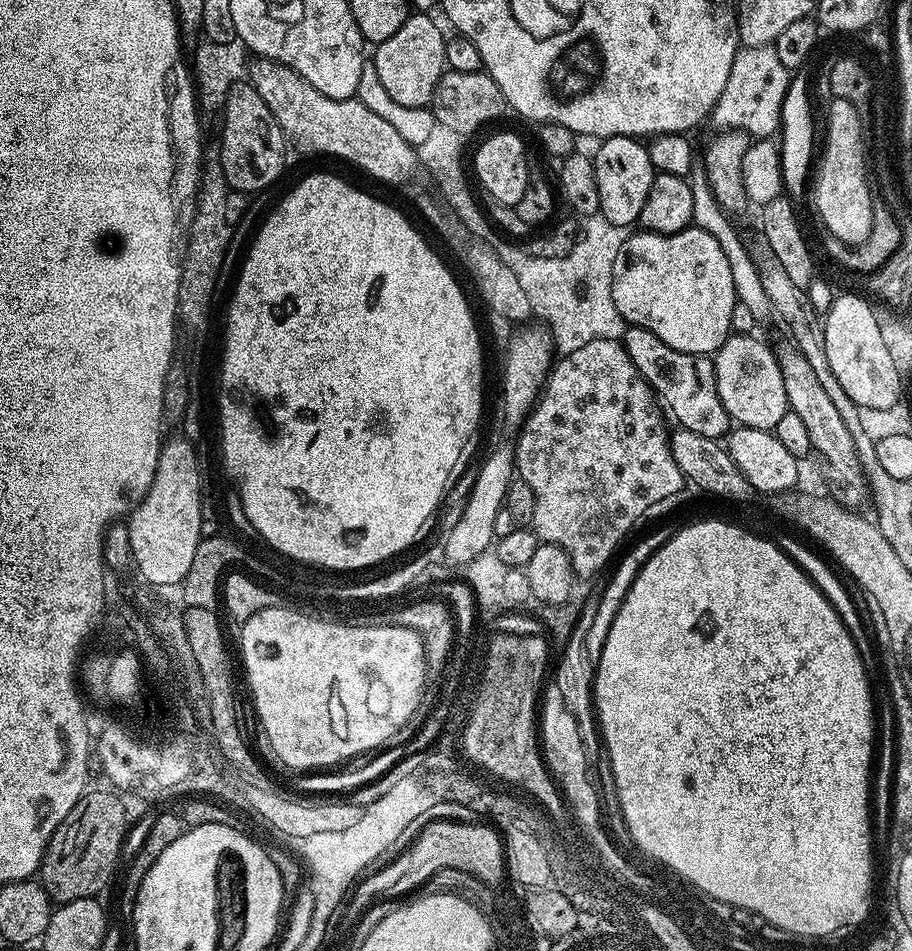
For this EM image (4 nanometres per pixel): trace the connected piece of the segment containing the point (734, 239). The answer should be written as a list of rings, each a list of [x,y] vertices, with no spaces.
[[[693,155],[691,166],[686,177],[693,195],[692,221],[693,225],[708,234],[722,249],[722,254],[729,263],[730,274],[733,275],[735,294],[737,303],[750,314],[751,318],[758,324],[775,323],[777,321],[776,312],[772,301],[766,296],[762,281],[760,281],[759,267],[753,262],[747,248],[744,246],[739,234],[736,232],[731,217],[724,211],[713,192],[709,188],[709,180],[706,178],[705,160],[703,155]]]

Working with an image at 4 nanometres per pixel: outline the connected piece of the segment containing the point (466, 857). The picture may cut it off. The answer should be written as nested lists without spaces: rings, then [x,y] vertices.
[[[438,819],[426,825],[404,852],[396,854],[396,857],[376,874],[359,881],[356,897],[346,904],[350,921],[358,921],[377,901],[395,901],[397,898],[407,897],[411,888],[419,889],[432,875],[437,874],[438,870],[444,870],[446,867],[465,871],[473,881],[481,880],[484,884],[502,883],[504,876],[506,880],[505,841],[494,829],[487,828],[482,823],[484,822],[464,824],[462,821]]]

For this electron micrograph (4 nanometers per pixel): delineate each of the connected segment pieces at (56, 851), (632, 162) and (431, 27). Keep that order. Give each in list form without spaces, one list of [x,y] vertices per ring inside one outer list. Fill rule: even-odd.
[[[85,791],[47,844],[38,876],[49,899],[55,903],[97,897],[114,872],[122,842],[126,840],[126,834],[122,831],[124,810],[121,803],[116,802],[117,793],[107,791]]]
[[[609,136],[601,139],[599,144],[600,149],[594,152],[599,215],[604,216],[606,222],[614,222],[614,226],[631,229],[639,221],[642,206],[646,206],[646,198],[650,194],[654,175],[650,154],[635,136]]]
[[[409,14],[406,22],[398,26],[395,34],[390,34],[386,42],[375,45],[374,63],[378,70],[378,78],[382,78],[382,86],[390,93],[390,98],[402,106],[427,108],[431,105],[432,95],[438,82],[444,76],[445,33],[440,33],[438,25],[428,14]]]

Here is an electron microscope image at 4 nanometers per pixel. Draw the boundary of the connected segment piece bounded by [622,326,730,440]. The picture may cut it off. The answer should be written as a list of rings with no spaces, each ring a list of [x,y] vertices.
[[[631,326],[625,327],[622,343],[626,354],[630,354],[630,362],[634,362],[644,381],[651,386],[659,403],[666,409],[667,415],[672,415],[679,427],[694,430],[694,434],[702,434],[702,438],[711,440],[727,437],[730,417],[726,406],[722,406],[722,398],[718,398],[715,363],[707,355],[693,356],[691,352],[674,350],[674,346],[666,346],[658,334]]]

